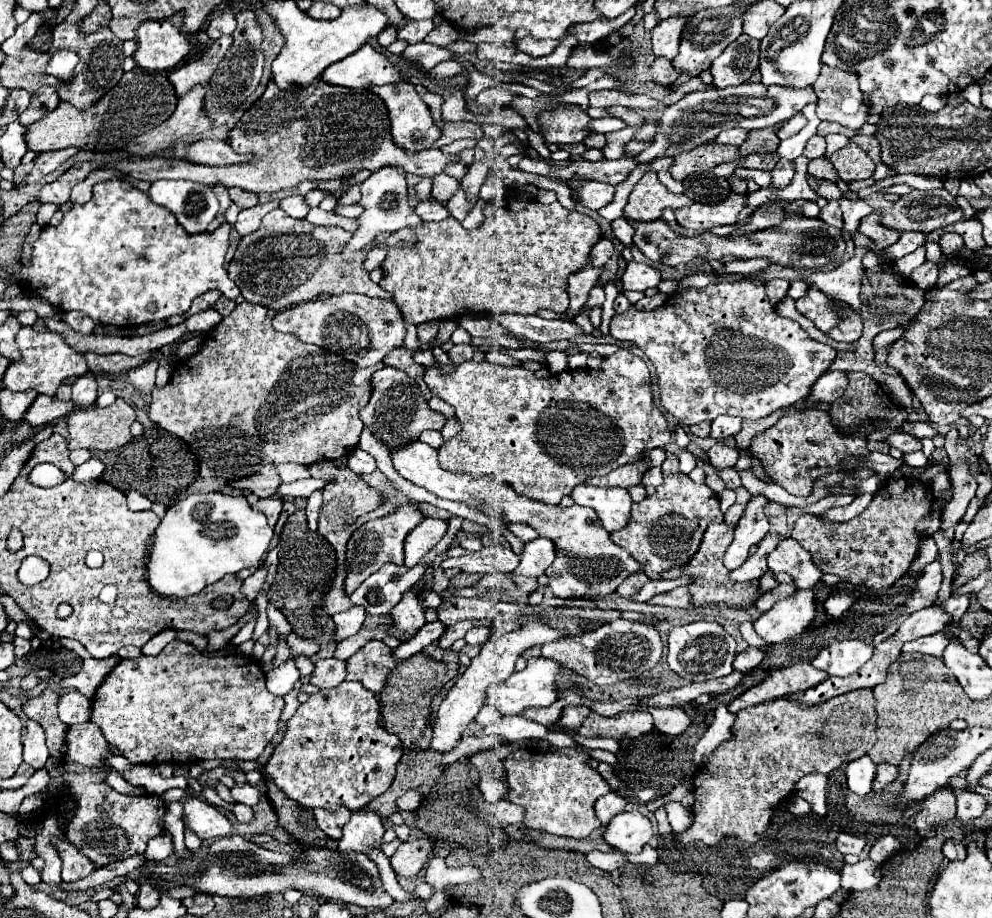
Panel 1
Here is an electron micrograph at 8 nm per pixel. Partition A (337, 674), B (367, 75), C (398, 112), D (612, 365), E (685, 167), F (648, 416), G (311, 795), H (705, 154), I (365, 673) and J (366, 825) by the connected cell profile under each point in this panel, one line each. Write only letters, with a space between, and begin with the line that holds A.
A
B
C
D F
E H
G
I
J

